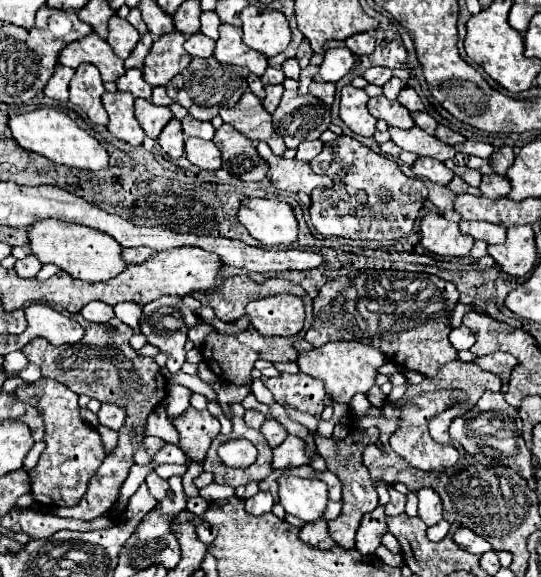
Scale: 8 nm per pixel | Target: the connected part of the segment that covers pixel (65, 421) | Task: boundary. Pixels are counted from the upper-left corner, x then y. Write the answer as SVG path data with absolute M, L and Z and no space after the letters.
M38 380L28 388L16 390L18 398L34 404L44 414L46 424L46 450L42 452L38 464L30 470L32 494L38 504L44 506L76 506L88 490L90 478L96 474L106 458L102 450L102 438L96 428L86 424L79 413L78 394L56 380Z

